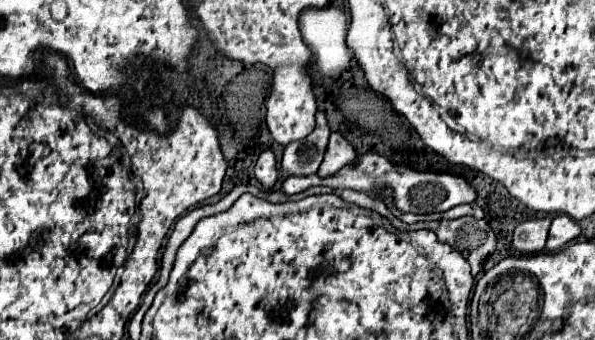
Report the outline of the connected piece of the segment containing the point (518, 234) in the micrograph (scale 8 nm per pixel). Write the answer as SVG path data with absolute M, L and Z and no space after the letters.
M551 217L529 219L517 225L513 235L513 247L519 253L539 253L545 249L547 231L551 225Z

